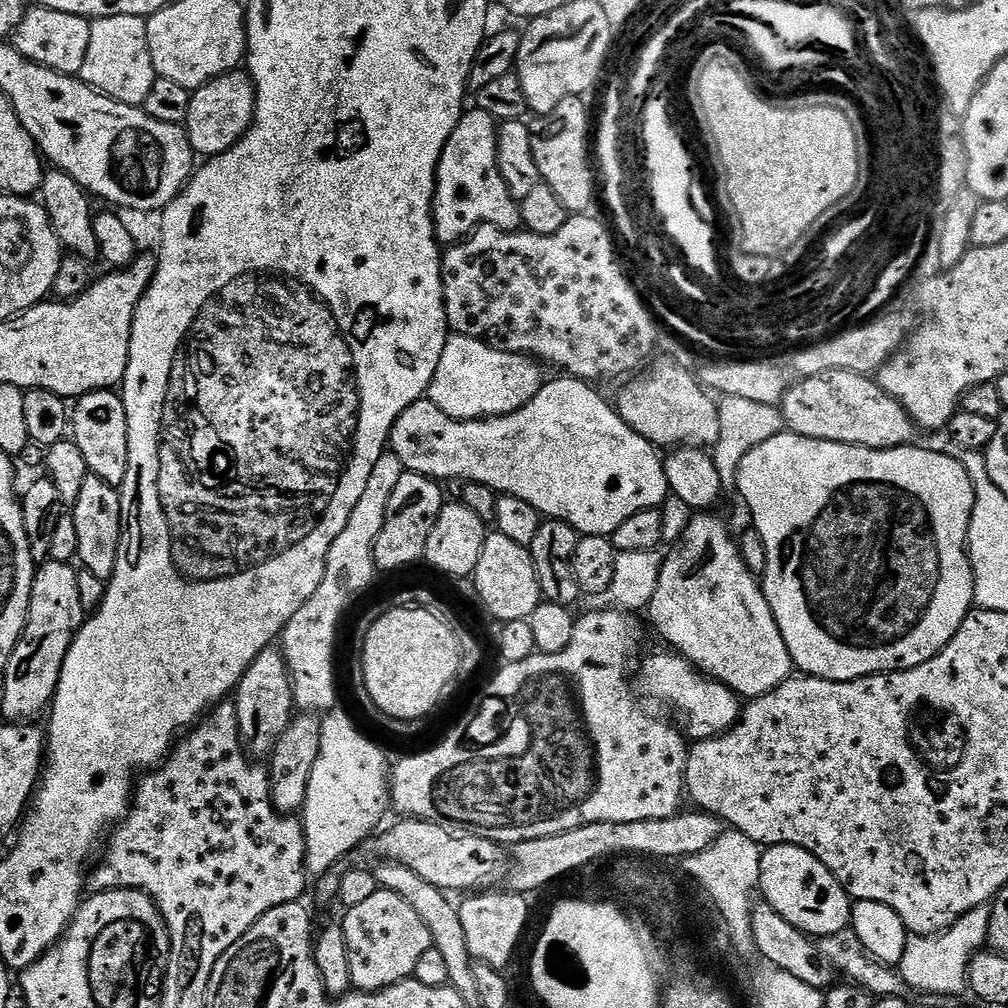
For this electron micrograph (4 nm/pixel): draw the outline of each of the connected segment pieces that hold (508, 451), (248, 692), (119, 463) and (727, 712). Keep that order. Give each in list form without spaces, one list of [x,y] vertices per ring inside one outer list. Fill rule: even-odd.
[[[571,378],[560,379],[564,380],[549,379],[545,382],[538,390],[538,394],[534,394],[534,398],[530,398],[530,402],[526,402],[526,406],[522,406],[505,416],[491,416],[485,420],[455,420],[446,414],[442,414],[442,410],[438,410],[438,406],[434,406],[431,400],[427,398],[415,400],[396,419],[396,425],[392,427],[391,451],[396,453],[396,456],[404,464],[407,471],[417,472],[423,476],[431,476],[437,482],[447,482],[450,480],[482,482],[482,486],[490,486],[497,494],[522,498],[522,502],[530,502],[530,506],[534,506],[534,510],[538,510],[541,517],[566,522],[580,536],[611,537],[612,532],[618,530],[618,526],[622,526],[622,522],[626,522],[626,518],[630,518],[630,514],[638,514],[638,510],[646,510],[647,508],[660,508],[664,501],[668,499],[670,489],[668,479],[664,473],[664,460],[662,456],[656,453],[659,451],[657,451],[649,440],[642,438],[633,428],[626,426],[626,422],[622,422],[622,418],[616,412],[615,407],[609,401],[607,404],[592,389],[595,387],[591,383]]]
[[[273,646],[262,650],[262,654],[254,658],[254,662],[240,679],[240,684],[234,693],[234,703],[240,727],[240,739],[243,740],[245,749],[253,757],[267,757],[276,749],[278,738],[282,738],[294,715],[292,676],[288,663],[284,660],[283,651],[279,647]]]
[[[105,390],[88,392],[79,397],[70,412],[70,436],[76,441],[78,450],[82,450],[82,458],[86,458],[89,473],[102,478],[102,482],[111,488],[119,489],[126,478],[126,466],[130,462],[123,395]]]
[[[672,650],[656,652],[640,668],[640,688],[648,696],[669,704],[680,715],[679,723],[689,741],[709,740],[729,732],[742,711],[741,701],[732,689],[704,675],[696,665]]]

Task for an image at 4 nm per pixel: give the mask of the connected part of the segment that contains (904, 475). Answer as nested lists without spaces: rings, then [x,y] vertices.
[[[785,430],[779,432],[774,438],[770,438],[770,442],[762,442],[762,446],[754,446],[754,450],[750,450],[750,454],[746,454],[738,462],[737,468],[740,469],[736,472],[736,484],[740,487],[740,496],[744,499],[749,514],[752,515],[751,527],[758,530],[758,534],[766,546],[766,570],[762,574],[762,587],[766,594],[766,602],[770,602],[774,622],[778,622],[778,630],[786,642],[786,650],[790,654],[793,665],[801,673],[809,676],[821,676],[824,680],[857,680],[863,676],[879,676],[881,672],[901,672],[902,670],[910,670],[914,666],[922,666],[922,662],[930,662],[930,658],[937,656],[952,641],[964,619],[967,618],[969,612],[973,611],[974,574],[972,573],[972,561],[968,558],[968,527],[970,526],[976,495],[974,494],[974,486],[970,482],[970,474],[966,474],[964,467],[953,456],[947,456],[928,446],[925,446],[925,448],[916,447],[860,448],[857,444],[839,444],[838,442],[826,442],[825,440],[796,436],[793,432]]]

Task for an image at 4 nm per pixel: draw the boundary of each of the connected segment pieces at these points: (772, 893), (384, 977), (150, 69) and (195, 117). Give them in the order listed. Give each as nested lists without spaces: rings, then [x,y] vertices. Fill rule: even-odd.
[[[773,844],[763,849],[758,892],[764,895],[763,903],[774,906],[786,922],[812,938],[838,934],[838,930],[849,927],[852,918],[853,901],[834,874],[814,854],[793,844]]]
[[[385,888],[343,914],[344,945],[355,991],[371,994],[409,979],[422,954],[433,947],[430,930],[426,930],[426,922],[418,918],[414,906]]]
[[[118,14],[114,18],[91,21],[90,47],[86,49],[86,62],[82,62],[79,79],[123,104],[143,106],[150,86],[156,81],[154,62],[148,45],[148,21],[142,16]]]
[[[247,71],[227,72],[195,89],[190,98],[190,112],[182,125],[193,153],[200,158],[211,158],[229,152],[251,126],[255,109],[256,88]]]

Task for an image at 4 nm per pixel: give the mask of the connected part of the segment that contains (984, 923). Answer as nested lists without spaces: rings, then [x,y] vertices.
[[[988,906],[975,908],[966,914],[962,914],[962,918],[958,918],[958,922],[954,922],[954,926],[950,926],[944,932],[939,932],[936,936],[909,935],[906,942],[906,954],[902,954],[902,962],[898,966],[900,976],[907,982],[909,989],[913,993],[920,992],[919,994],[924,996],[963,997],[963,992],[969,991],[968,967],[970,962],[973,956],[987,945],[991,913],[992,909]]]

